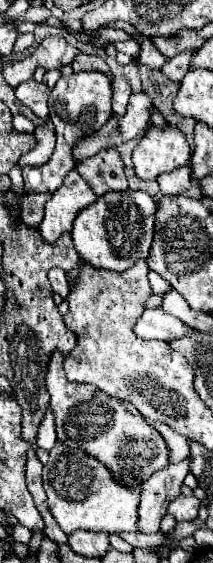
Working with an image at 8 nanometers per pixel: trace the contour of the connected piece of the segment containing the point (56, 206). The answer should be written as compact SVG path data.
M73 168L65 176L63 186L45 204L45 218L39 226L39 232L45 238L45 242L55 242L63 232L71 232L75 216L95 200L97 194L93 192L93 188Z

